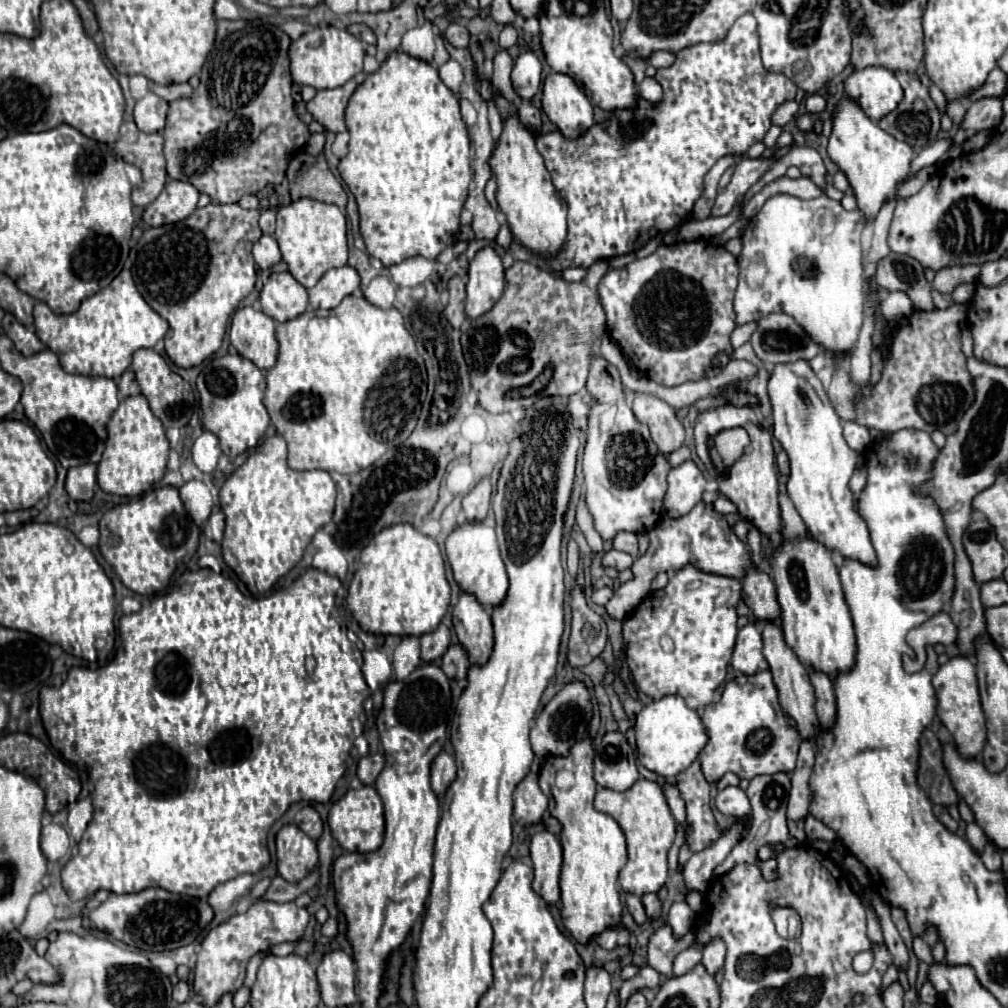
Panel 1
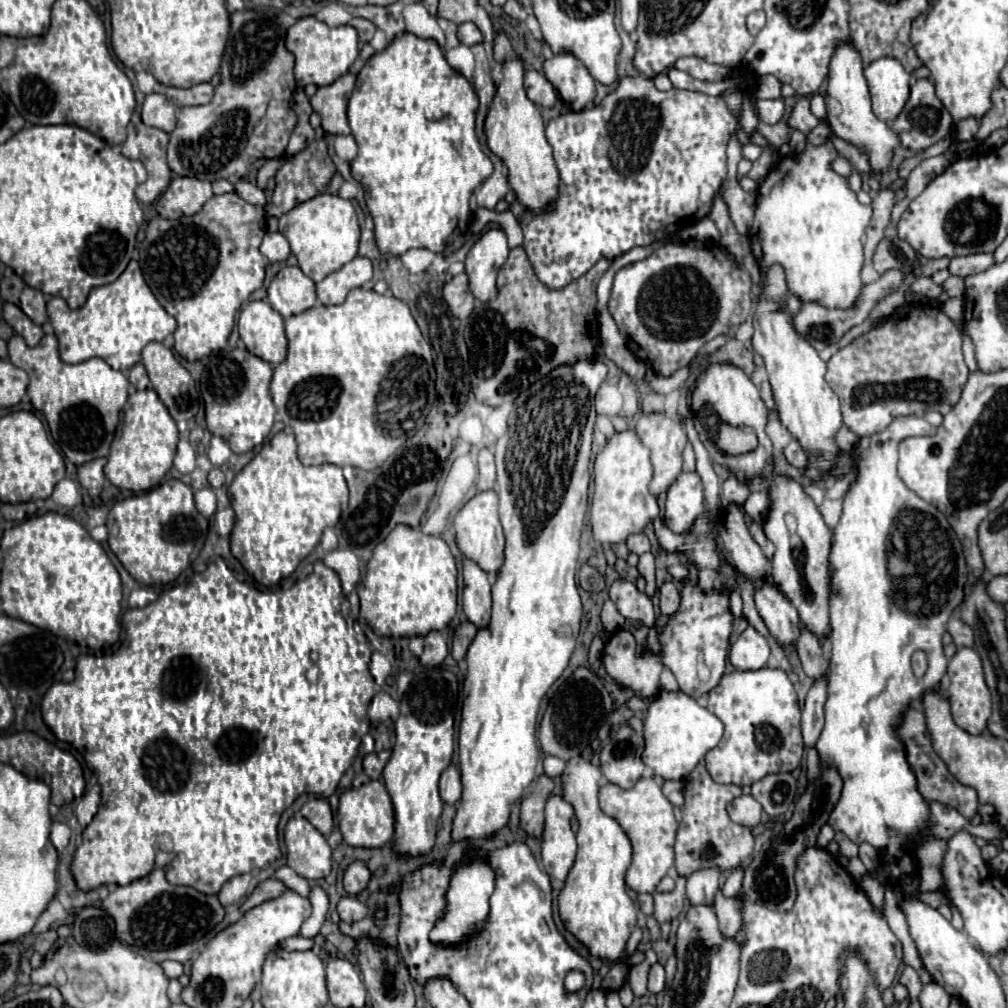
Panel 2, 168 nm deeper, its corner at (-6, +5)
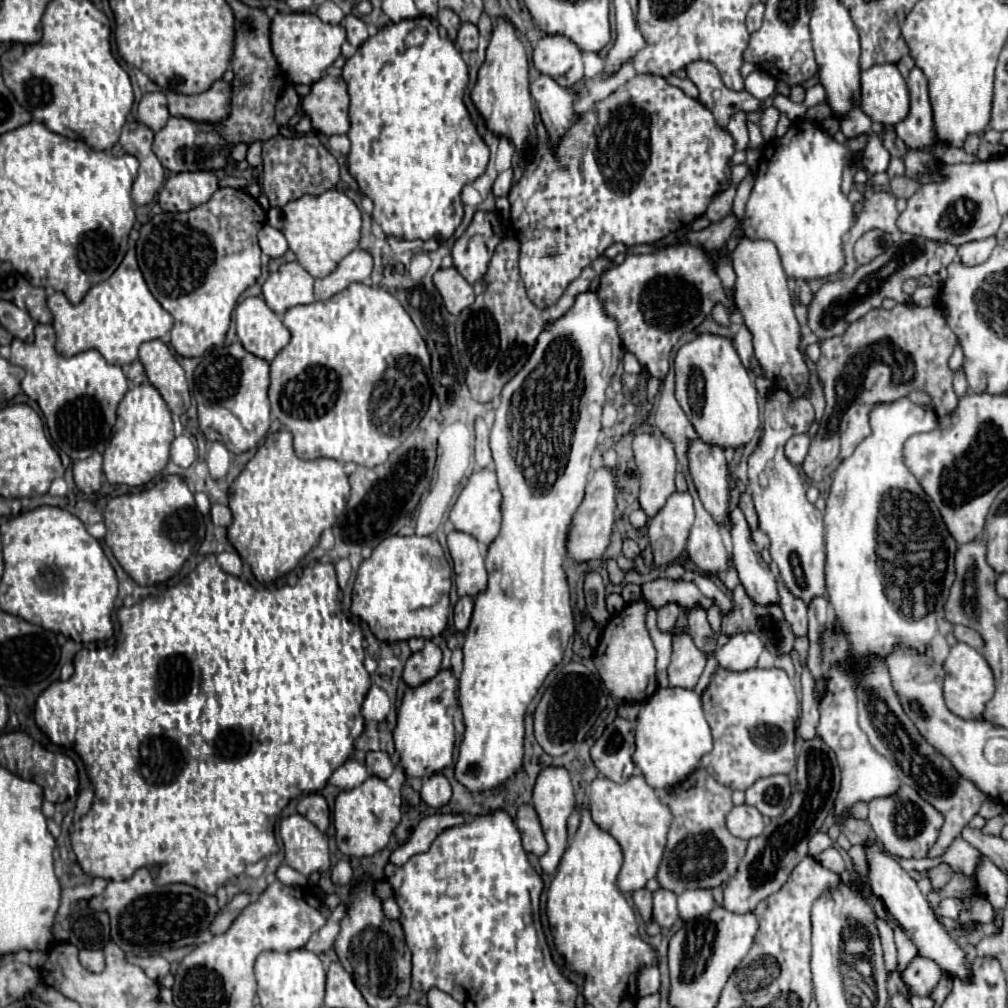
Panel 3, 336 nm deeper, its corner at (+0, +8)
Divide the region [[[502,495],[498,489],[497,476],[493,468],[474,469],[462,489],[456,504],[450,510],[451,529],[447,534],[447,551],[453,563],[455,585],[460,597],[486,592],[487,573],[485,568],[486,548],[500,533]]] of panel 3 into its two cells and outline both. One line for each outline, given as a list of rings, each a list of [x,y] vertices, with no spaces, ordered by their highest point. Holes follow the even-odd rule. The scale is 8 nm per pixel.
[[[493,468],[474,469],[467,484],[462,489],[456,504],[450,510],[450,526],[458,532],[464,532],[477,539],[483,548],[490,547],[491,542],[500,533],[502,495],[498,489],[497,476]]]
[[[453,528],[447,536],[447,551],[453,563],[458,596],[473,599],[486,592],[485,548],[474,537]]]

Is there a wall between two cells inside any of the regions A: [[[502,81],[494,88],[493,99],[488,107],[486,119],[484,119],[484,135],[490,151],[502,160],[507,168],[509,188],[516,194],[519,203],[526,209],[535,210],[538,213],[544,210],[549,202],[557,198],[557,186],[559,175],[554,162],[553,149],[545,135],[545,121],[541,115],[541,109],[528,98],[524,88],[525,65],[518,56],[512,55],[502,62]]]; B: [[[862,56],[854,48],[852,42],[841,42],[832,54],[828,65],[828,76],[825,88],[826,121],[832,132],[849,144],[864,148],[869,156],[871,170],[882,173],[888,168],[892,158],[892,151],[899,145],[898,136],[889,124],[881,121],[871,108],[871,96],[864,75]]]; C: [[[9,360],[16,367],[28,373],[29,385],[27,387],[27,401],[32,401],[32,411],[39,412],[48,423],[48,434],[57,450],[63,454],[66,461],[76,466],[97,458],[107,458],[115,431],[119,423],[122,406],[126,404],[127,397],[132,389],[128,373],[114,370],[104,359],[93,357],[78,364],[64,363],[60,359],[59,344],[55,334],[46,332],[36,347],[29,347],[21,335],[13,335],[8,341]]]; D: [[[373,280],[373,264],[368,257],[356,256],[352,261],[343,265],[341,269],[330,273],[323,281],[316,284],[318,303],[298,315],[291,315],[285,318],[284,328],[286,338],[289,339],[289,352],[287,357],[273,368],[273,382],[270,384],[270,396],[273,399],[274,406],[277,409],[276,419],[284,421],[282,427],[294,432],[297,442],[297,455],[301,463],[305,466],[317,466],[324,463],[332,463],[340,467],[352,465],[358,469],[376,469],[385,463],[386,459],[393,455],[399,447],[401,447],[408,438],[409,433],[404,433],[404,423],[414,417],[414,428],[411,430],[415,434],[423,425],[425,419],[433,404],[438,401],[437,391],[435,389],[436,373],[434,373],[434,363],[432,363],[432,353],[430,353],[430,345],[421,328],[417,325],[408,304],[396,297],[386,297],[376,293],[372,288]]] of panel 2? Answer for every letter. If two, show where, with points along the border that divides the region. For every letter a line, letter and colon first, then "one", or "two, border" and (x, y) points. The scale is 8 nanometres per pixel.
A: one
B: one
C: one
D: two, border (369, 286), (354, 288), (340, 304), (327, 305), (318, 303)

